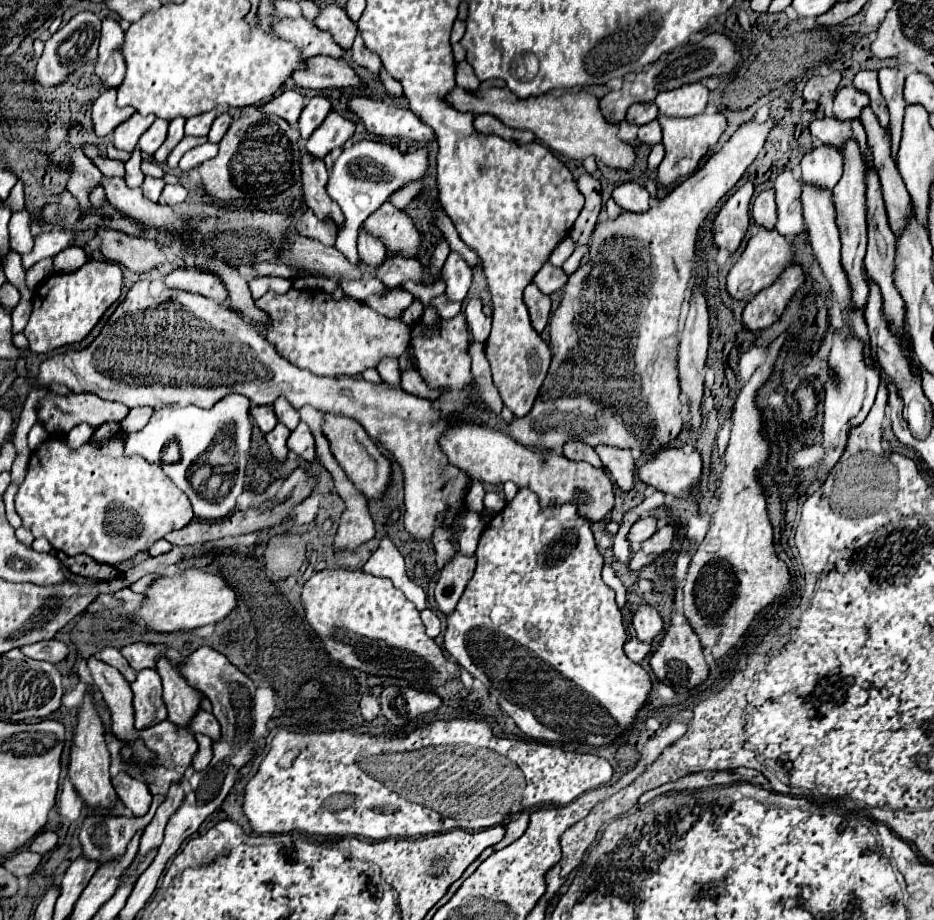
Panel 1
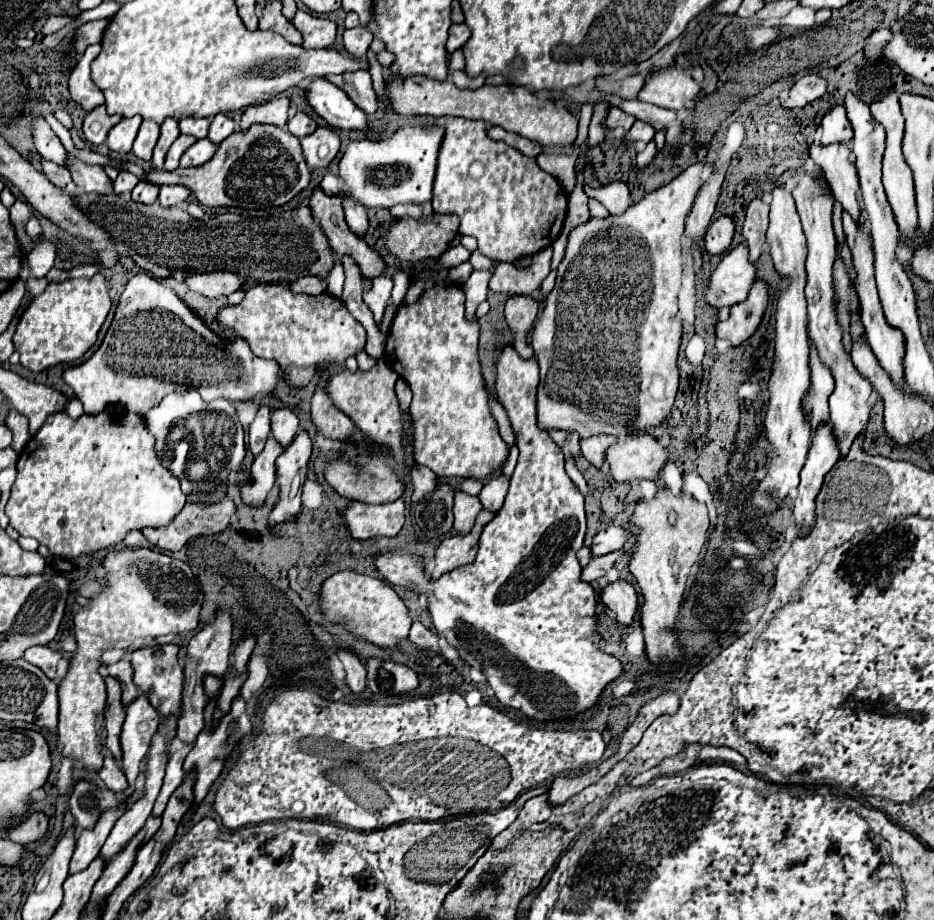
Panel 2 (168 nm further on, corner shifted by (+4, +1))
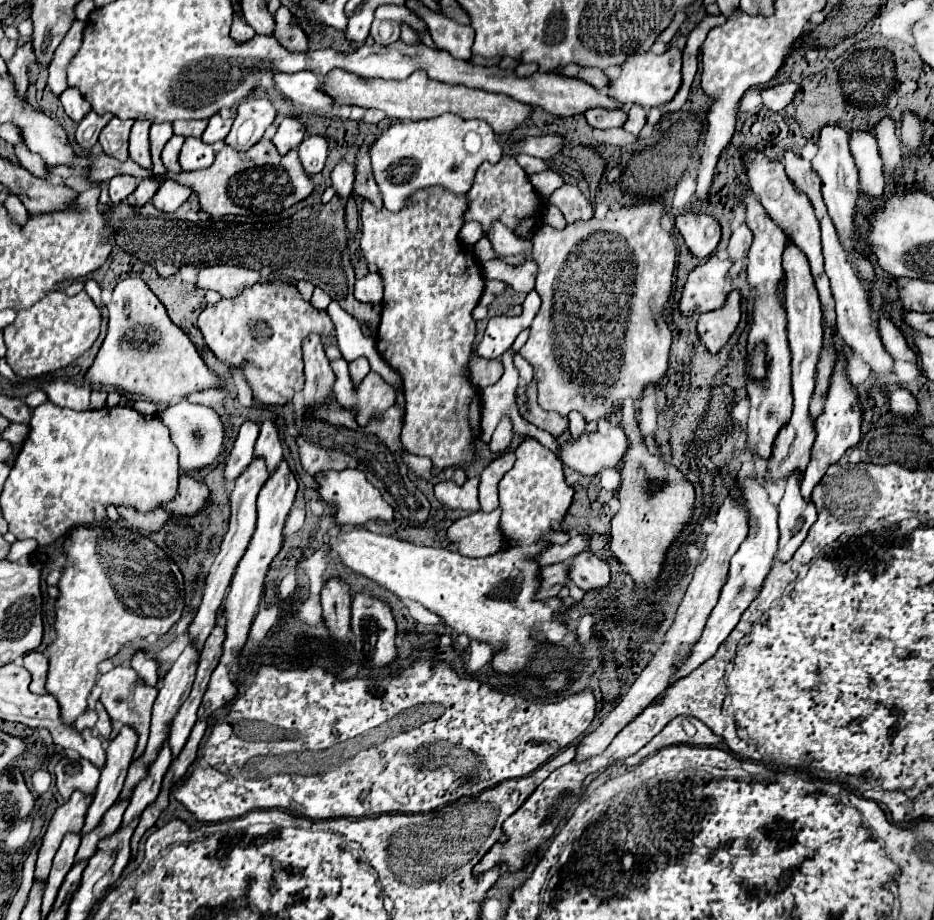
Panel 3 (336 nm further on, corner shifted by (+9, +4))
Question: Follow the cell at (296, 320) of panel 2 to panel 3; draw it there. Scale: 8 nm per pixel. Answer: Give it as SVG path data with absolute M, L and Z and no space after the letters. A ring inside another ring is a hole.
M272 282L254 284L236 298L222 298L216 304L208 304L198 316L198 328L208 348L220 362L224 362L230 368L242 368L242 374L252 388L254 400L258 400L264 406L284 406L292 400L296 392L304 388L302 340L310 332L332 332L334 324L324 310L316 310L310 302L304 302L294 284Z

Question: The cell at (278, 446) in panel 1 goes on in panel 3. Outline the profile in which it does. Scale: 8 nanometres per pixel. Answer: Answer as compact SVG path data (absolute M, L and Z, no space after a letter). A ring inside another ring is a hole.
M254 460L252 466L248 466L240 478L234 482L234 490L230 494L230 506L232 506L232 516L230 516L230 528L224 536L224 542L220 546L220 552L216 554L210 570L208 570L208 576L206 576L206 584L204 584L204 596L202 596L202 604L194 616L194 622L190 624L190 640L196 642L198 650L202 650L206 638L210 636L214 624L216 624L216 612L218 612L218 606L222 604L224 596L226 596L226 590L230 586L230 580L232 580L232 574L242 558L242 554L246 552L246 546L252 538L252 532L254 532L254 526L256 526L256 498L258 498L258 492L262 490L264 482L268 478L268 470L266 470L266 464L262 460Z

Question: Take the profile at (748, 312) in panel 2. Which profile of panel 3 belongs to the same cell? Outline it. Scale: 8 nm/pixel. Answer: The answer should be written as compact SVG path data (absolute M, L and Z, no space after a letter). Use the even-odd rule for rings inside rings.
M732 290L722 308L698 316L698 336L710 354L716 354L740 322L740 294Z

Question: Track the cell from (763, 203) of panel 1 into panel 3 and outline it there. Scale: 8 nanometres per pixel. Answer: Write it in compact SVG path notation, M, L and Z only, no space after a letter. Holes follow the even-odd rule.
M742 224L730 238L730 244L728 244L728 256L730 260L734 262L734 266L730 268L730 274L728 274L728 280L734 280L740 270L744 268L746 264L746 254L750 250L750 244L752 244L752 234L750 230L746 228L746 224Z

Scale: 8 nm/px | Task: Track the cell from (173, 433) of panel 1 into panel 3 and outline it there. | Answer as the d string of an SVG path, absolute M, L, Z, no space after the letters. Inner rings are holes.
M188 400L178 402L176 406L166 408L160 414L160 420L168 426L170 430L170 438L174 442L174 446L180 452L180 470L188 472L188 470L200 470L208 464L212 464L218 454L222 452L222 442L224 442L224 426L220 416L202 404L192 404Z

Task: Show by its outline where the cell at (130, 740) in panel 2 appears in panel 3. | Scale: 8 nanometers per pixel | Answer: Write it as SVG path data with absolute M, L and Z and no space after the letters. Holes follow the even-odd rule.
M122 726L118 738L114 738L106 750L106 766L100 770L100 782L92 800L92 806L86 816L86 824L82 828L82 834L90 832L104 816L104 812L116 802L116 798L122 792L126 770L130 766L134 748L136 748L136 732L128 726Z

